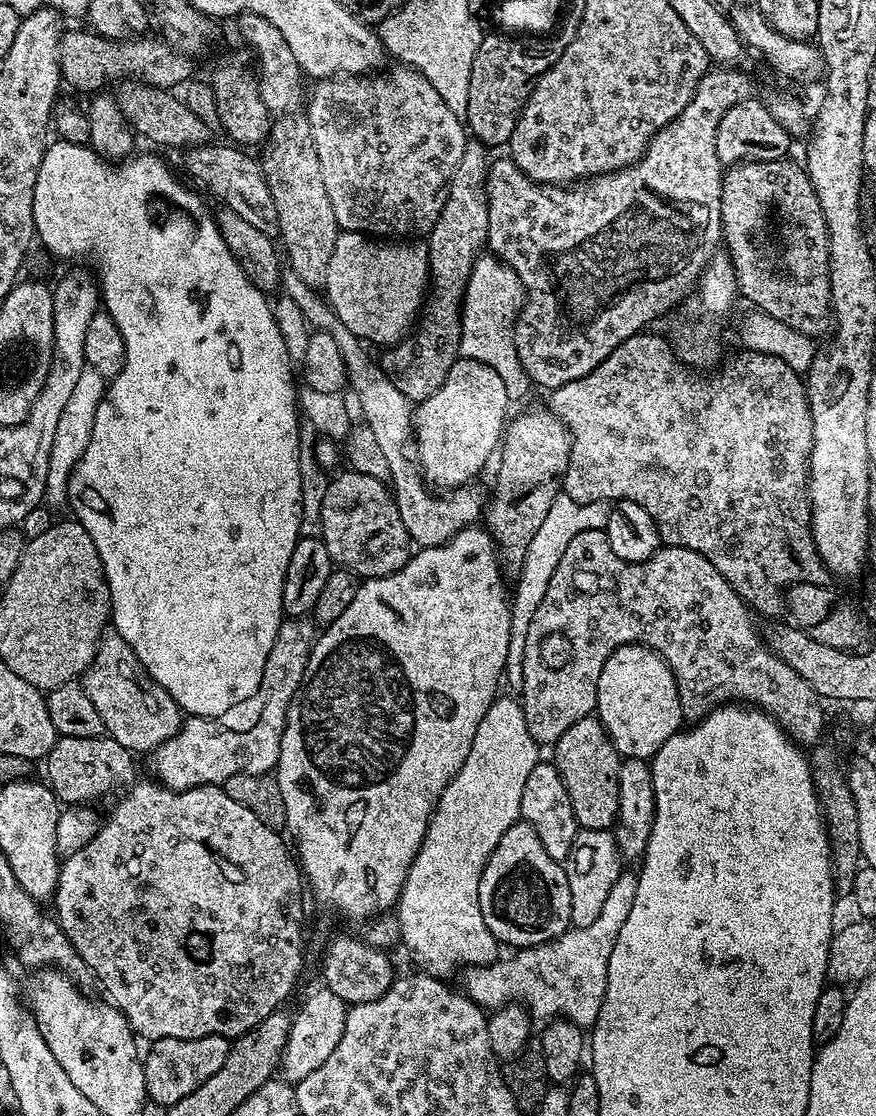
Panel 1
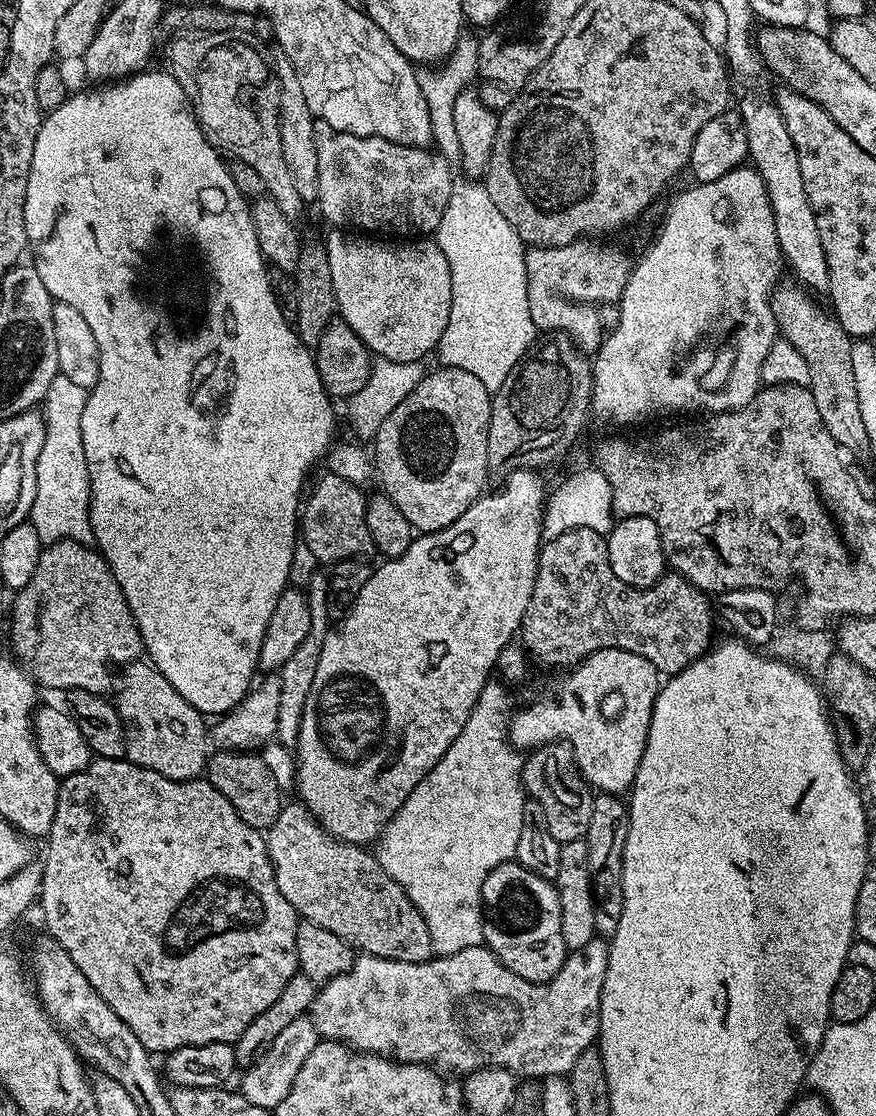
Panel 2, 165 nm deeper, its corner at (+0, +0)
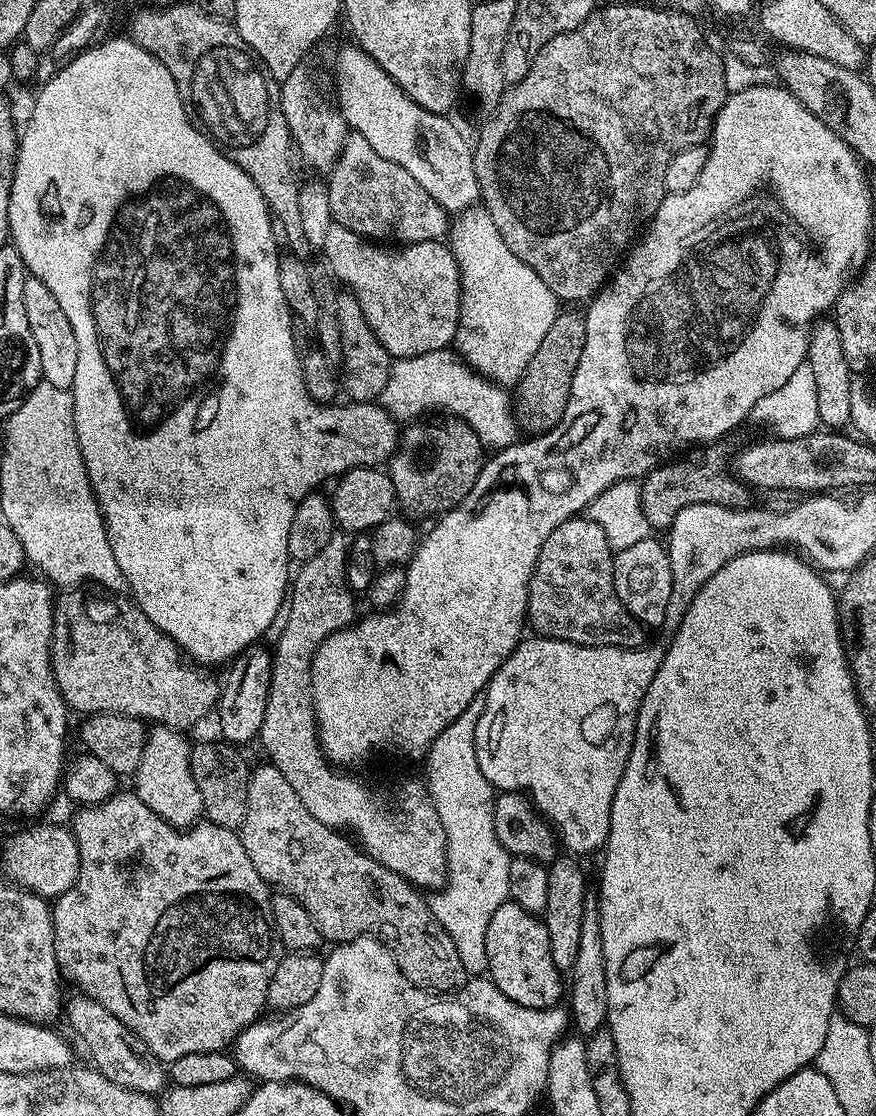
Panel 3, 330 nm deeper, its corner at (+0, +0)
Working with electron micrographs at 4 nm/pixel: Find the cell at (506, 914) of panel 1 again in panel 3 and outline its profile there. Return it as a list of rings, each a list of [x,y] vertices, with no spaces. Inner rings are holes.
[[[513,902],[498,906],[490,926],[486,926],[486,958],[487,975],[514,1002],[531,1008],[551,1008],[561,1003],[562,972],[550,958],[550,934],[537,913],[527,912]]]

